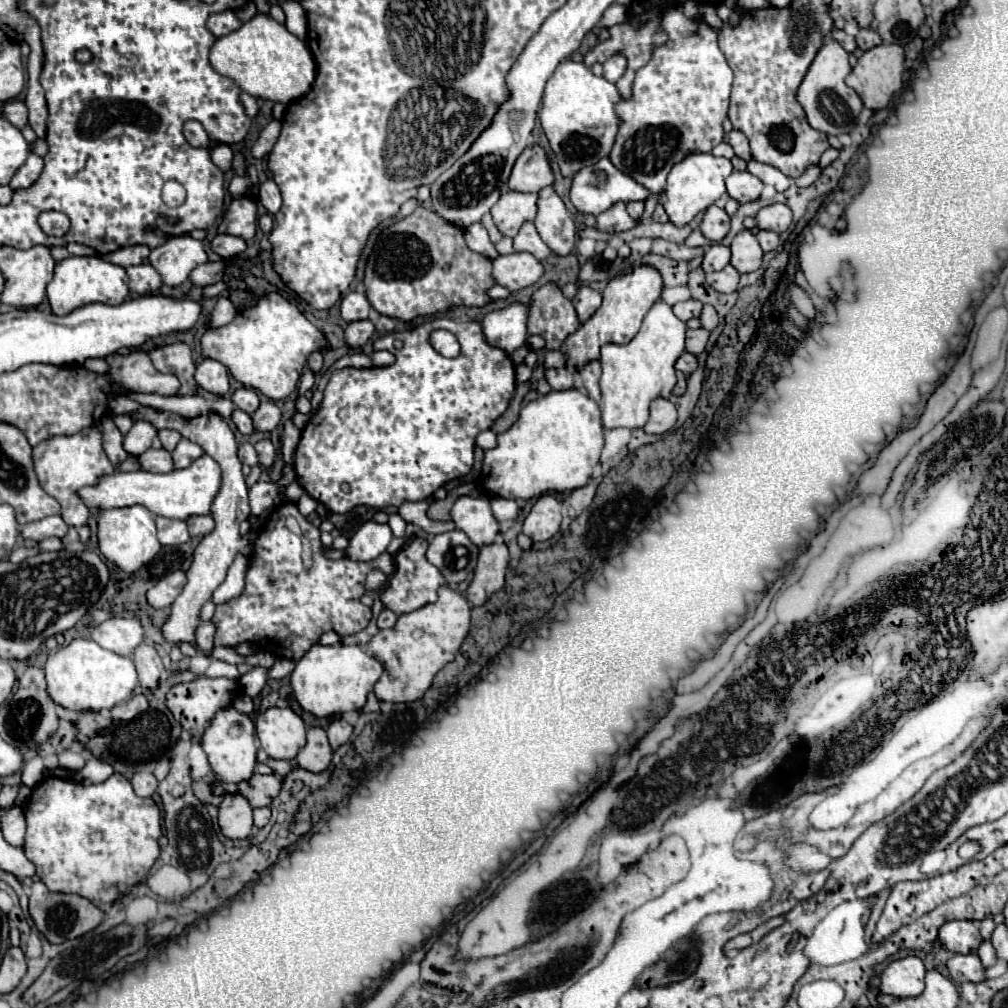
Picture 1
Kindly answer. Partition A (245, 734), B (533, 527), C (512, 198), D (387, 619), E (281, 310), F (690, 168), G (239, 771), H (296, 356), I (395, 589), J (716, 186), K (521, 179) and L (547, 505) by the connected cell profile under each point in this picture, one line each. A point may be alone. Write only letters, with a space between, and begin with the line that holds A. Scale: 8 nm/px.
A G
B L
C
D
E H
F J
I
K

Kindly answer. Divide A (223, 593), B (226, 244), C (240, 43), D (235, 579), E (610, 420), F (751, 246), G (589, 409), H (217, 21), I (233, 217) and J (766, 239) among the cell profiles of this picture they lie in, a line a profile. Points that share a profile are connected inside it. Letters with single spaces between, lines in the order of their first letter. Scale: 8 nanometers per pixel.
A D
B
C
E
F
G
H
I
J

